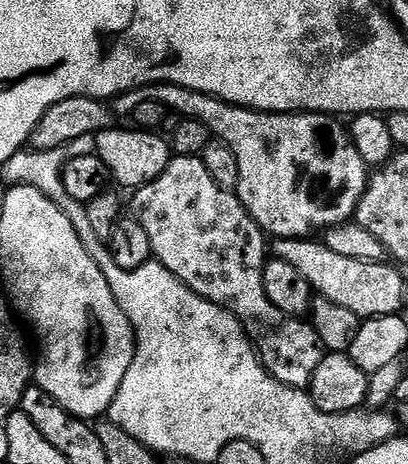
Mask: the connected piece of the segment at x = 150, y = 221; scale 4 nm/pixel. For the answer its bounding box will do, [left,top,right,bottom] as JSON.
[131,156,323,390]

